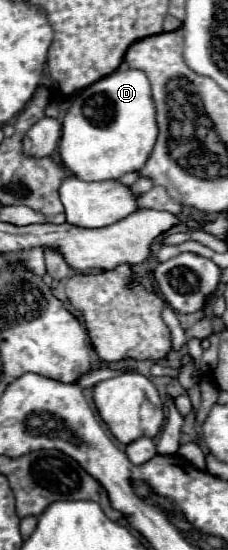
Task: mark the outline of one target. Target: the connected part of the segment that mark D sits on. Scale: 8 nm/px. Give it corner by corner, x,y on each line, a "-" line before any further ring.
138,69
114,71
110,77
82,89
62,123
60,157
82,181
120,179
130,171
140,171
156,143
156,111
148,77

